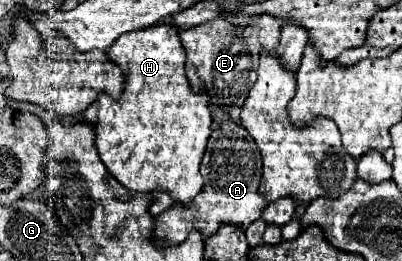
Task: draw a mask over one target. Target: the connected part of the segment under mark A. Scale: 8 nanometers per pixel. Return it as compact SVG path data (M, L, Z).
M225 121L213 129L207 141L207 153L201 163L201 175L205 179L203 189L189 205L173 205L157 217L155 237L163 245L185 241L191 229L199 229L203 237L209 237L219 229L221 223L235 223L247 229L247 225L257 221L267 207L265 197L259 193L261 153L241 123Z

